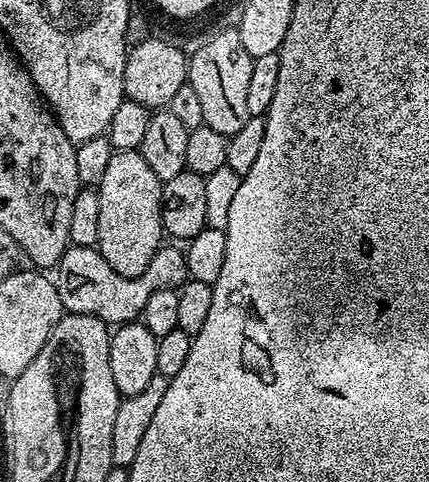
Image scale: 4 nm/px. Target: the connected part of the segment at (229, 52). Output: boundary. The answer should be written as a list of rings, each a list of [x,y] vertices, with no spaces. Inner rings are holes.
[[[230,26],[217,32],[206,44],[201,44],[188,57],[189,79],[195,86],[200,104],[203,105],[203,118],[211,130],[219,130],[224,136],[234,136],[243,130],[249,121],[247,110],[247,85],[251,79],[253,56],[247,54],[243,38],[239,38],[236,27]]]

